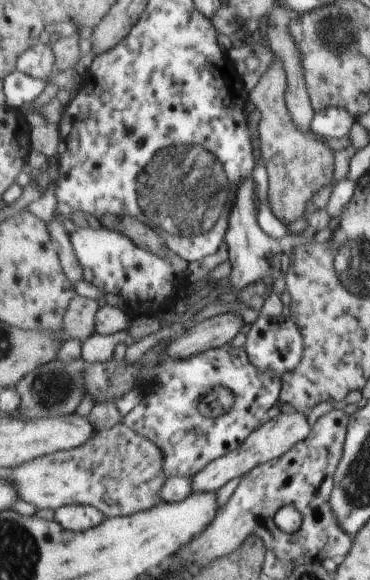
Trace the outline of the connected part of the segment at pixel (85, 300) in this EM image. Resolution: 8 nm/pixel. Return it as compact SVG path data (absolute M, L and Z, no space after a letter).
M77 295L66 312L65 332L68 338L78 338L82 344L91 338L96 330L96 318L100 311L96 299Z

